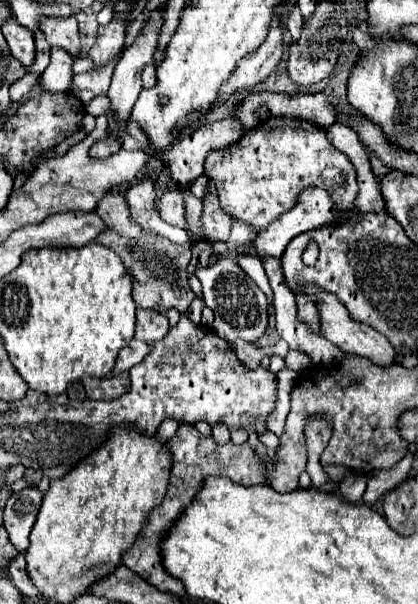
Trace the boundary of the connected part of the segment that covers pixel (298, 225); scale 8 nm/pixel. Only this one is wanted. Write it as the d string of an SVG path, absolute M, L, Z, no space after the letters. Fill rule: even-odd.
M317 187L303 189L301 195L297 197L295 207L291 207L291 209L285 211L281 217L277 217L277 219L253 241L255 253L257 253L257 247L259 247L259 259L261 259L261 261L265 261L265 259L279 259L293 237L297 237L299 233L305 233L305 231L311 231L311 229L329 225L329 221L333 223L335 217L337 217L337 213L335 213L333 201L331 201L329 195L325 195L323 189L317 189Z

